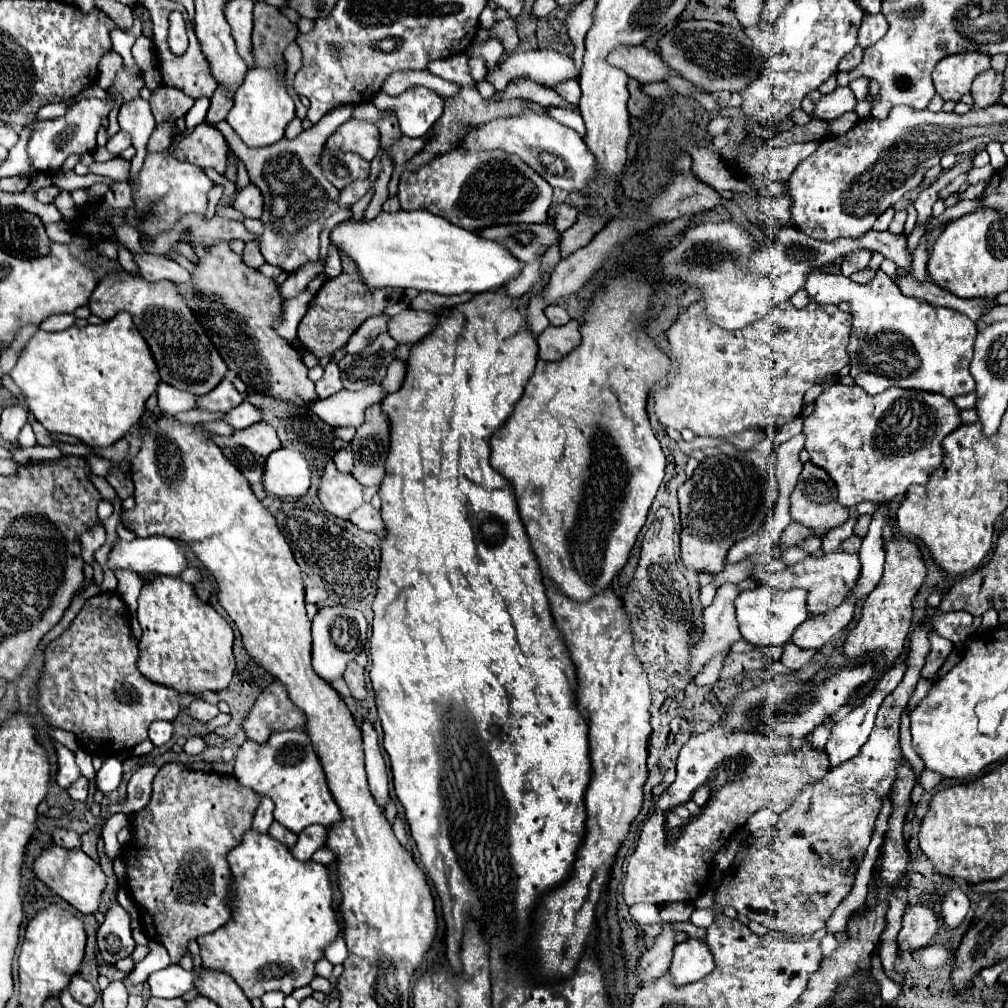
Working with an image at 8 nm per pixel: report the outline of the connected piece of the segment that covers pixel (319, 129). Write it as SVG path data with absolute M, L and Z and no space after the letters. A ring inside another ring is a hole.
M339 106L331 110L331 114L325 114L311 130L301 132L295 140L283 138L265 148L247 148L227 122L217 126L237 158L245 164L249 180L263 194L261 222L265 224L265 232L261 236L261 254L269 264L279 266L281 270L295 272L319 258L319 234L325 220L339 208L335 202L339 190L325 178L319 166L319 154L331 132L335 132L343 120L347 122L353 118L353 108L355 106Z

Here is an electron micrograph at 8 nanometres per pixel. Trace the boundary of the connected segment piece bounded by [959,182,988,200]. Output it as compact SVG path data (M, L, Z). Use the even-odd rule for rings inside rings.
M979 182L975 185L970 185L965 192L959 193L959 198L961 198L961 200L975 199L983 194L987 185L988 184L985 182Z

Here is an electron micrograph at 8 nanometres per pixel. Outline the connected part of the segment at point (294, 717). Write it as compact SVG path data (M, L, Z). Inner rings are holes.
M271 682L253 702L243 720L247 740L257 744L267 742L269 734L283 730L299 730L305 726L303 712L289 702L287 690L279 682Z

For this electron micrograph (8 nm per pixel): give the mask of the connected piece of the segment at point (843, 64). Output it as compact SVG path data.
M855 46L847 56L841 58L839 70L853 70L861 62L861 58L863 58L863 50L861 50L861 46Z

